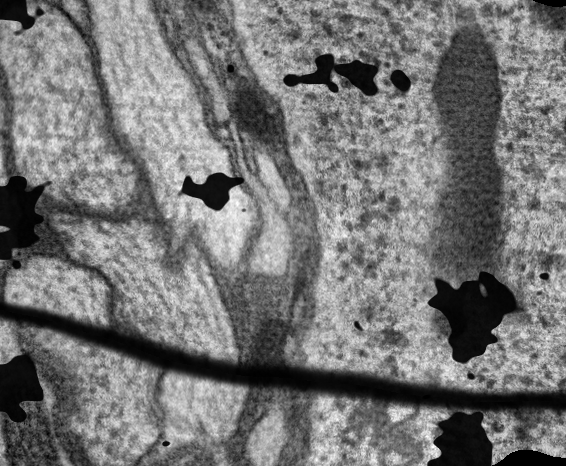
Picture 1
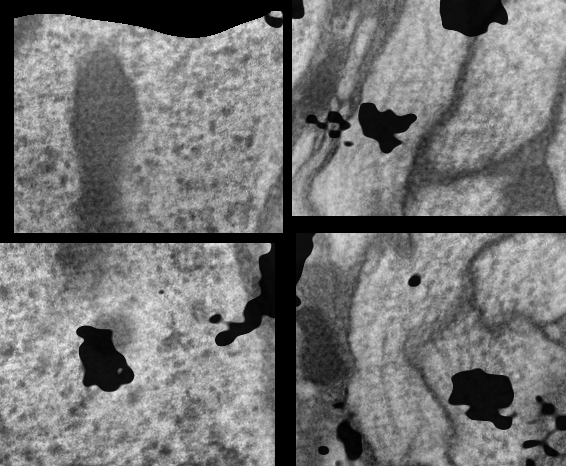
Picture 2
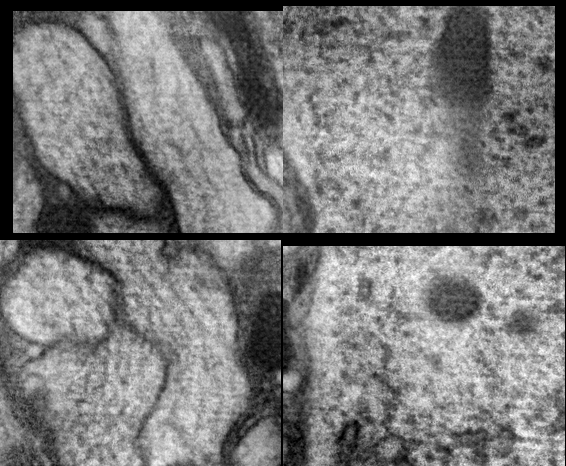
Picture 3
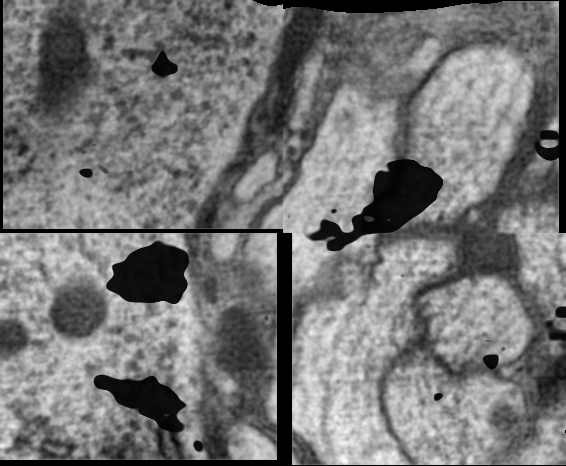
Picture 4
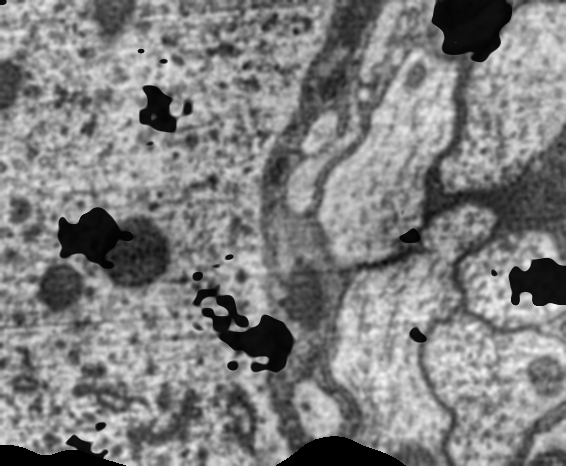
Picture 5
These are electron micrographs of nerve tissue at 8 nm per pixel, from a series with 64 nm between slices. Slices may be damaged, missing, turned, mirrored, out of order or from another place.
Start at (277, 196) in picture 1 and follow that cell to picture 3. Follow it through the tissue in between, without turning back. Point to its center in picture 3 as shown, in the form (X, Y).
(279, 169)

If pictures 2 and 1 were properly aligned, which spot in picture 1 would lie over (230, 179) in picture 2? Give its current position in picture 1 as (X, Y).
(342, 159)

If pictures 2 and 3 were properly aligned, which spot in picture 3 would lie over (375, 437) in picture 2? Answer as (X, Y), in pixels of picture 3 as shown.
(219, 429)

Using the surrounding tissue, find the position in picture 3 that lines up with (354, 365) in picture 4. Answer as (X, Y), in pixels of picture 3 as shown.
(189, 348)

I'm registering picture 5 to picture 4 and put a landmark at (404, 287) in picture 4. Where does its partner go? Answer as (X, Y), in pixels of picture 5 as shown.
(451, 250)

